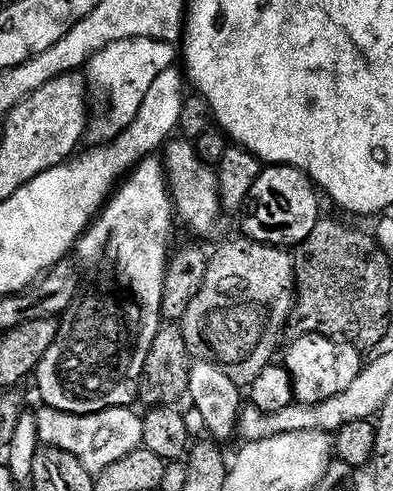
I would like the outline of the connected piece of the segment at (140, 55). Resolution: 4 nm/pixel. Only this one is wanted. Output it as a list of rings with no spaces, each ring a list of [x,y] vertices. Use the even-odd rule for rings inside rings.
[[[125,38],[122,42],[113,42],[111,46],[106,46],[95,54],[84,70],[93,113],[116,110],[118,118],[133,119],[153,82],[173,67],[170,65],[174,62],[174,49],[171,43],[157,42],[152,38]]]

